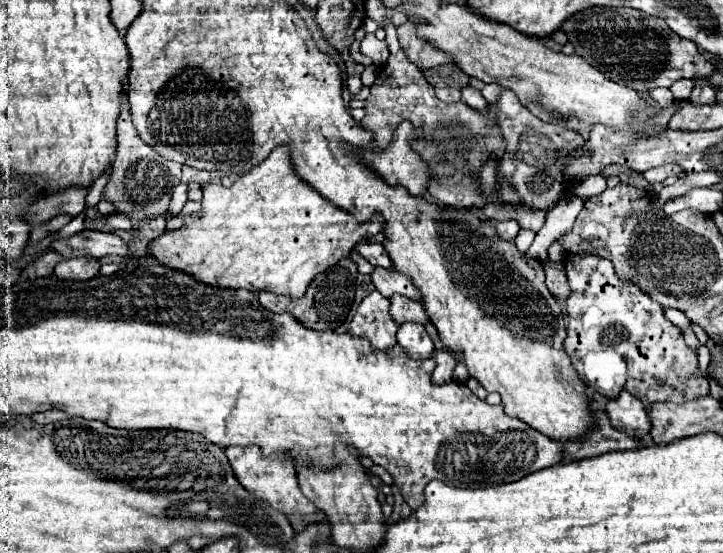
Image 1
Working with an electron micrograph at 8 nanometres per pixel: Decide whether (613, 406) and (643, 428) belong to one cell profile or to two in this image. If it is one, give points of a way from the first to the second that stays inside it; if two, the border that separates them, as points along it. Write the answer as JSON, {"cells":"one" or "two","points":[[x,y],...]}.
{"cells":"one","points":[[626,414],[641,415]]}

